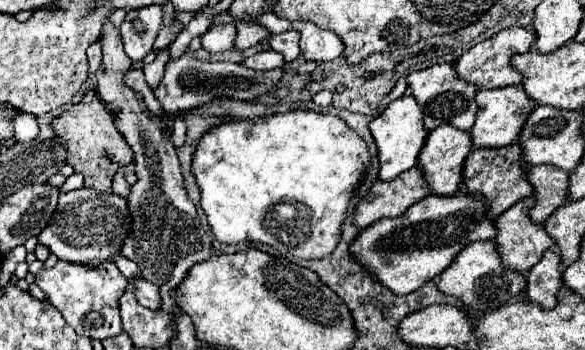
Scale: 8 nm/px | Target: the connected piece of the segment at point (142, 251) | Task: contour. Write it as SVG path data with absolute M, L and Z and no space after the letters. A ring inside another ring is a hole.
M105 20L101 44L103 62L95 74L97 76L95 92L103 100L103 104L113 112L117 130L123 134L127 144L131 144L135 152L135 172L139 176L139 182L131 186L131 194L127 198L131 204L133 232L123 244L123 256L139 264L145 280L159 286L163 298L161 310L175 314L179 306L171 294L179 288L191 266L211 258L213 254L211 236L203 232L197 208L187 196L187 190L183 186L183 174L179 168L177 152L169 138L169 128L149 112L139 92L125 86L123 76L125 72L129 72L131 60L123 52L123 46L119 42L119 30L111 24L111 20Z

